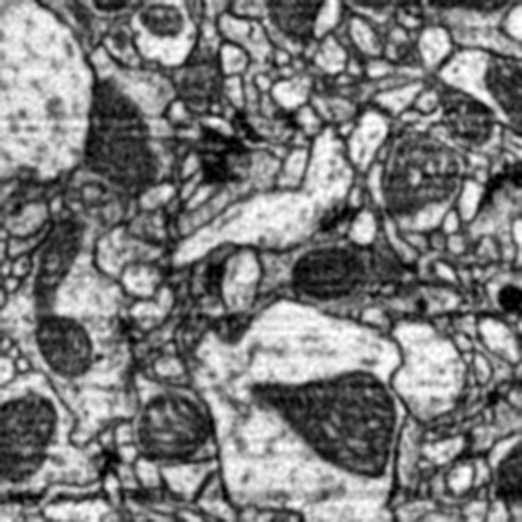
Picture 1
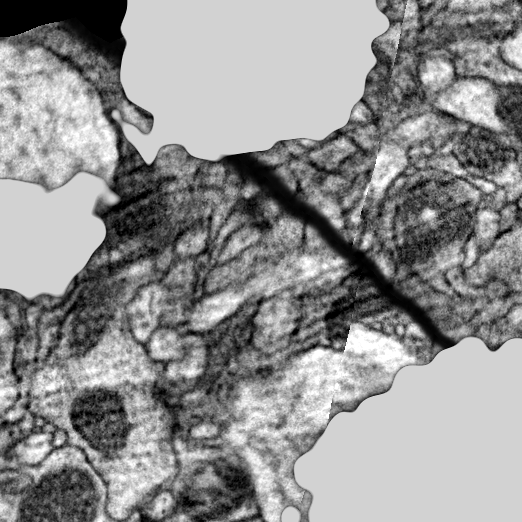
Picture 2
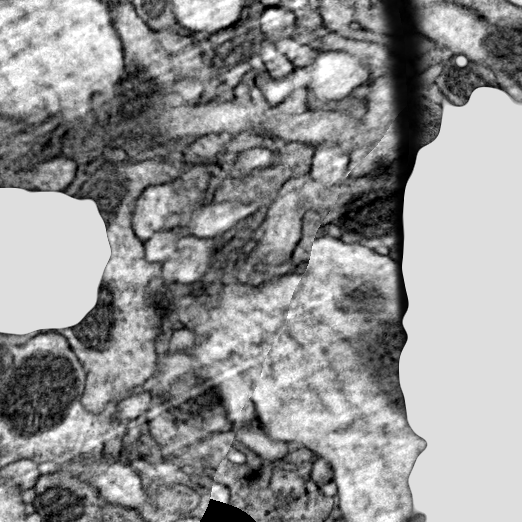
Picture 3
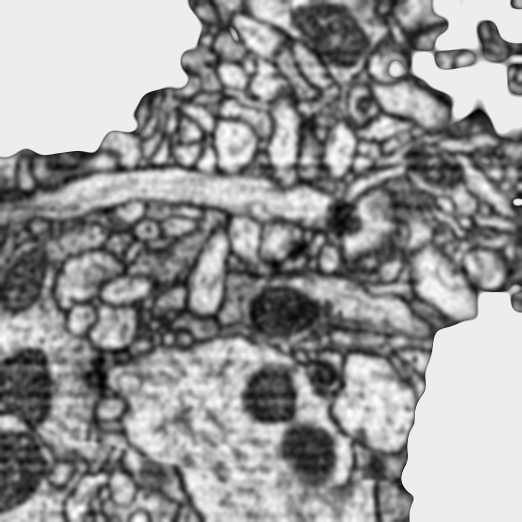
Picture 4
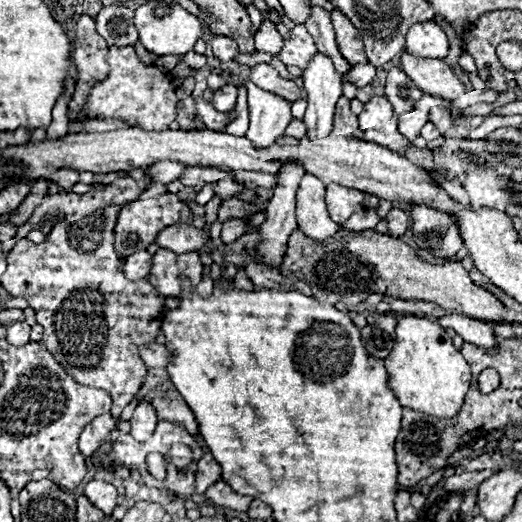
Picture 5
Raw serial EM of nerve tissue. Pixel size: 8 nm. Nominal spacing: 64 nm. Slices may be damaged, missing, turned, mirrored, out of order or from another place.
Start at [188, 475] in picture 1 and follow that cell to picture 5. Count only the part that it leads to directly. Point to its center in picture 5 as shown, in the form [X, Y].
[208, 473]

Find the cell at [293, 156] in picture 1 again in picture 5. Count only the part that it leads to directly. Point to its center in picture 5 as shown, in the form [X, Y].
[312, 218]

